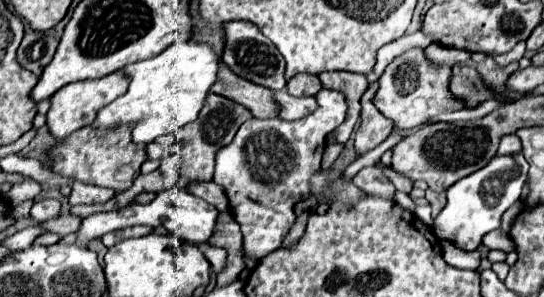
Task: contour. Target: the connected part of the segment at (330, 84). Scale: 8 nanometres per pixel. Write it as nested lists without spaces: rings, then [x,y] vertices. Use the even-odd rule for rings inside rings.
[[[323,72],[319,74],[319,80],[323,88],[327,90],[339,90],[347,98],[349,114],[345,122],[335,130],[337,132],[337,142],[347,142],[355,124],[359,122],[361,114],[361,96],[367,90],[367,78],[363,74],[351,74],[351,72]]]

